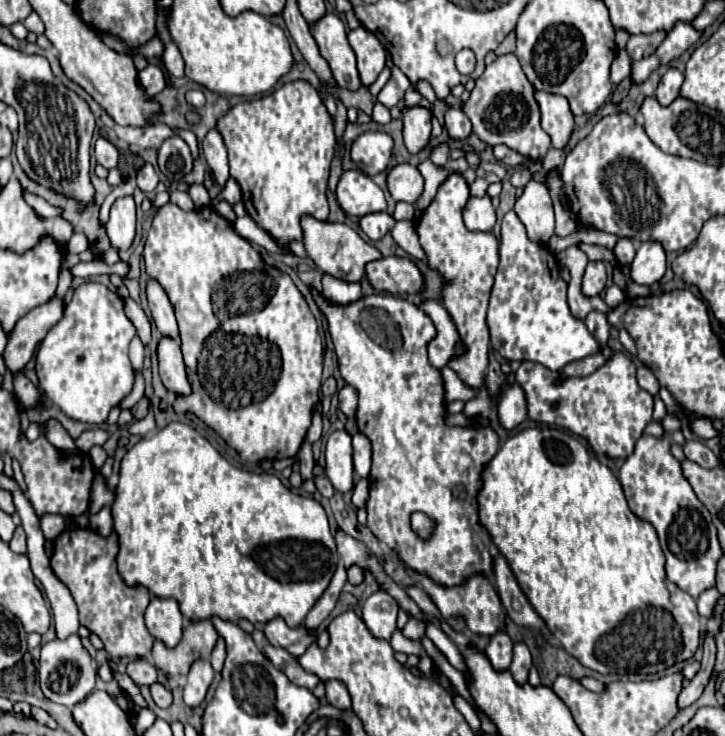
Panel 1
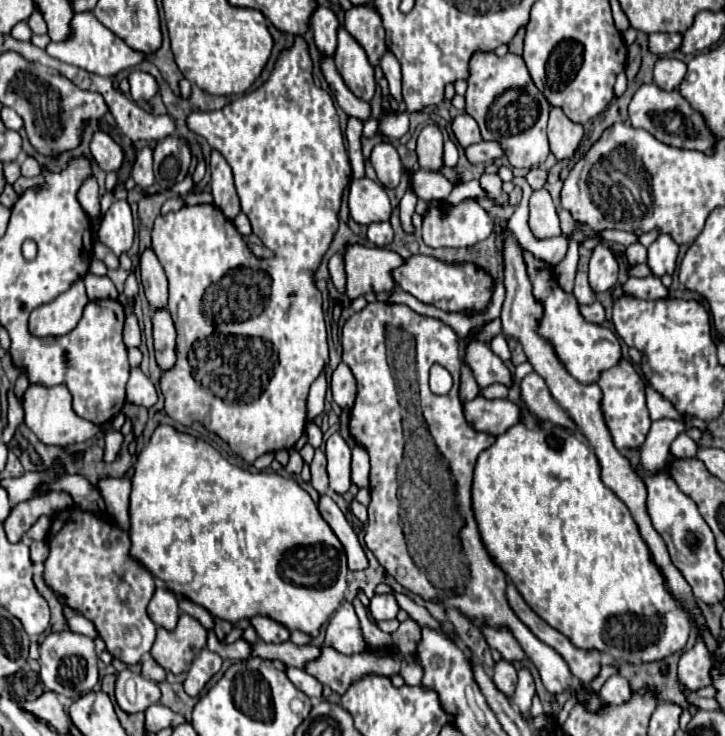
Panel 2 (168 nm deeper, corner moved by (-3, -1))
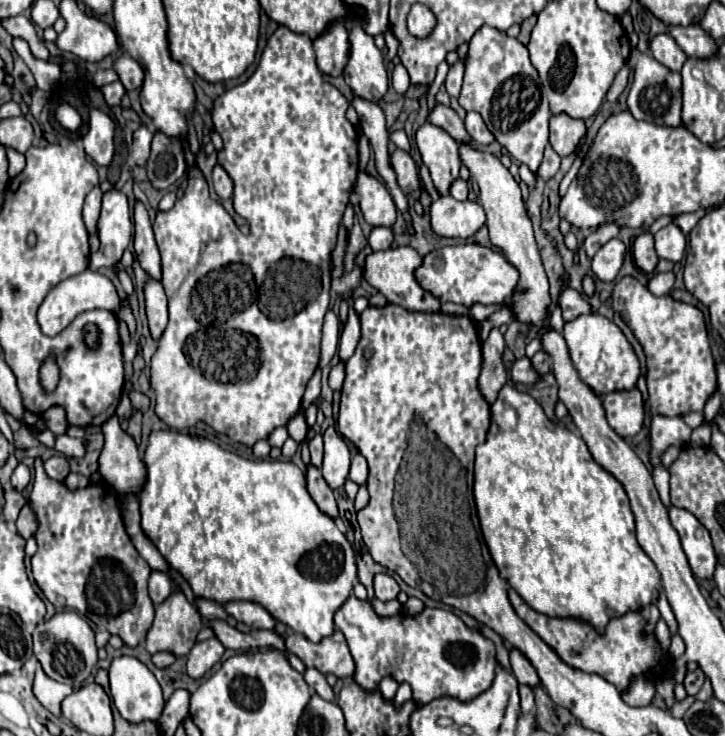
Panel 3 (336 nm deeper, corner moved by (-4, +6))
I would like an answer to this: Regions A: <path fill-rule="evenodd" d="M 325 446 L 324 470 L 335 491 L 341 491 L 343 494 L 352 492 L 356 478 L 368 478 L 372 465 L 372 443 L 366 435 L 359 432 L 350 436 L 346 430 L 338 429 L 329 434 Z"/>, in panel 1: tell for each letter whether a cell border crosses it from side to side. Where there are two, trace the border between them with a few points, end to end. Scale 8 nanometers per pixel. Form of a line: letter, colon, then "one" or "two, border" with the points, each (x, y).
A: two, border (352, 436), (352, 464), (356, 477)

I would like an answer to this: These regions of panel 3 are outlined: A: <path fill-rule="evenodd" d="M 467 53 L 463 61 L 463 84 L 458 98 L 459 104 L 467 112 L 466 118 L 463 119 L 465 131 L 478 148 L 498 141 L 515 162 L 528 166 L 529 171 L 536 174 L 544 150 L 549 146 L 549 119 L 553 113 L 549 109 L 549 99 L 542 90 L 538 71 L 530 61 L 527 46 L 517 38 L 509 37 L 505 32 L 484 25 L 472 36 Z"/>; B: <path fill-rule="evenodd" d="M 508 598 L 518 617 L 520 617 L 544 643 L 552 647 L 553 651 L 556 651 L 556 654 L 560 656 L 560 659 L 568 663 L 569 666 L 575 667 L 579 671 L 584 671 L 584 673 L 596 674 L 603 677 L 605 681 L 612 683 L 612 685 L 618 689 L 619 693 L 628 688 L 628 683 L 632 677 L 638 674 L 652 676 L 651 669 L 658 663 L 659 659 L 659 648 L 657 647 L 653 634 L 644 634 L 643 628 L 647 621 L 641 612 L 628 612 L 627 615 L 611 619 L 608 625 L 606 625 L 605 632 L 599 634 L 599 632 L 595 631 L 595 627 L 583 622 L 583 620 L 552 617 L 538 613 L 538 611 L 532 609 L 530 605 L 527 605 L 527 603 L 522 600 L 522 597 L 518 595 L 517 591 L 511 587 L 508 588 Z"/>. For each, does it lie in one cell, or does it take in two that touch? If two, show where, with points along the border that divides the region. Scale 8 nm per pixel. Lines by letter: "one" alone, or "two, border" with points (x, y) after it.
A: two, border (467, 112), (475, 110), (481, 116), (485, 126), (495, 139)
B: one

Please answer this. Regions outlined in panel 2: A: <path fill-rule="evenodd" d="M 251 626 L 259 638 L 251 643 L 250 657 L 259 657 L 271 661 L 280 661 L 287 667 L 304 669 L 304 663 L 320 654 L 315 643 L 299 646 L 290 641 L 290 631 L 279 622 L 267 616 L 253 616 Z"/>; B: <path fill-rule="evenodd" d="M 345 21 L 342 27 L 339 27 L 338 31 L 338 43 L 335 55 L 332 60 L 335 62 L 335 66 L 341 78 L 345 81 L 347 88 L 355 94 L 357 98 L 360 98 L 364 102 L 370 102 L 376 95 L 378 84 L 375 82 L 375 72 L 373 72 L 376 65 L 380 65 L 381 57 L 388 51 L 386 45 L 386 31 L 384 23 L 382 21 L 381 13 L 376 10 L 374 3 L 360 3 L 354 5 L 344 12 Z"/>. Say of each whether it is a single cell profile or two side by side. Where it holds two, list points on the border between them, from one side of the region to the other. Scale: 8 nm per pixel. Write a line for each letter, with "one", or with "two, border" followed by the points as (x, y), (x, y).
A: two, border (259, 638), (267, 642), (289, 640)
B: two, border (342, 27), (361, 46), (367, 54), (368, 60), (374, 66)

